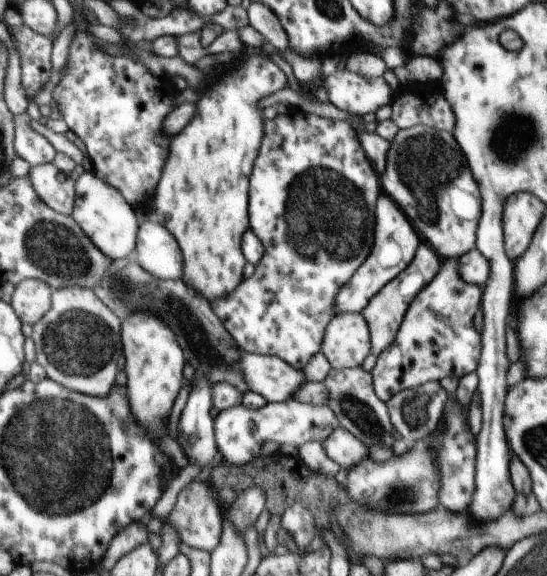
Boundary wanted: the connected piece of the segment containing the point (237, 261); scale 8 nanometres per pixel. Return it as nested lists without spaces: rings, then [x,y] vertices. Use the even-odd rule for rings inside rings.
[[[245,55],[238,63],[234,63],[234,67],[236,69],[222,73],[210,83],[196,103],[192,121],[186,125],[186,129],[182,129],[180,135],[172,137],[170,165],[166,165],[166,173],[163,173],[152,199],[152,217],[169,229],[170,233],[174,233],[184,253],[181,278],[209,302],[226,297],[244,279],[243,270],[247,261],[240,251],[240,239],[248,229],[248,175],[264,135],[264,117],[258,111],[258,103],[288,85],[288,78],[282,69],[262,55]]]

